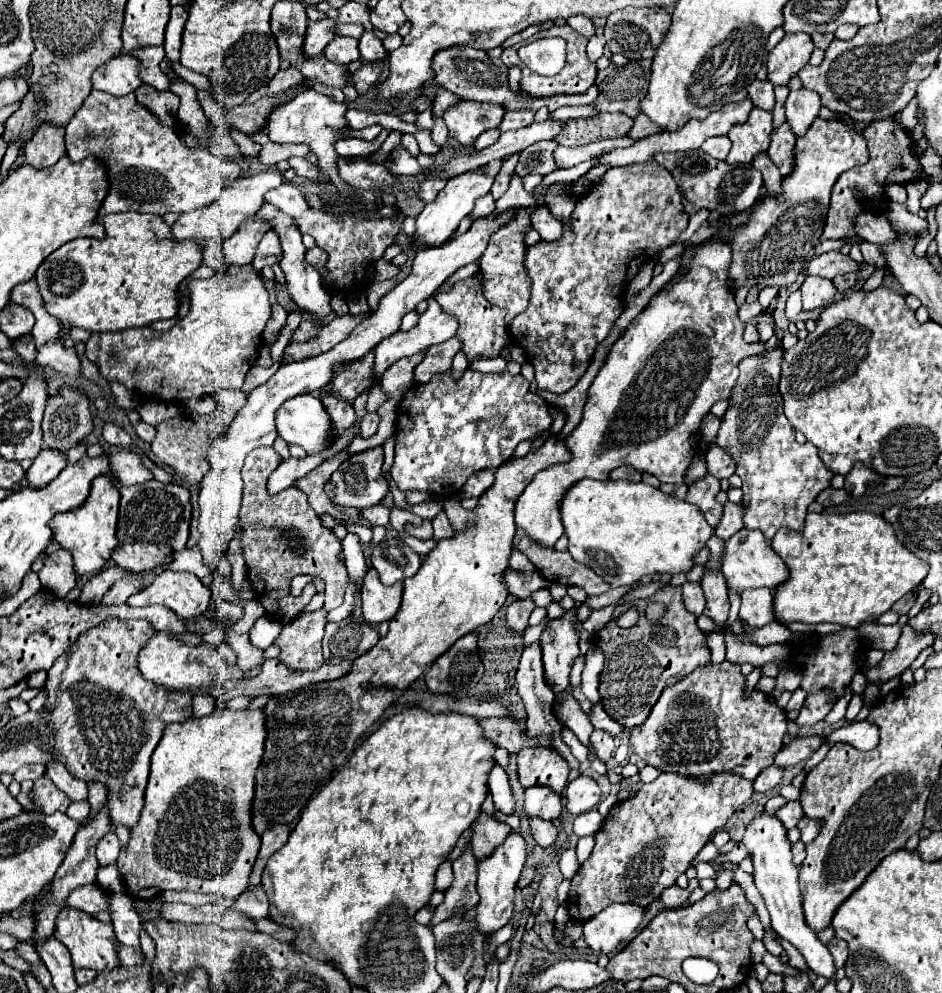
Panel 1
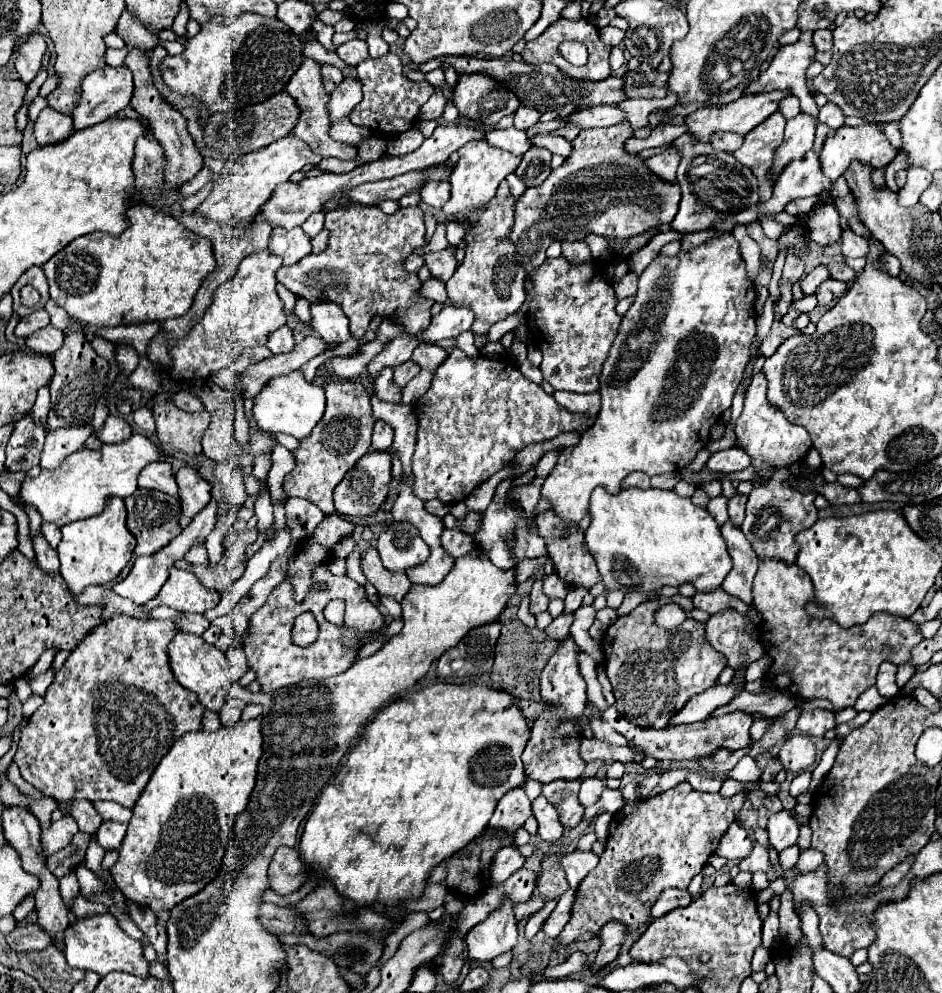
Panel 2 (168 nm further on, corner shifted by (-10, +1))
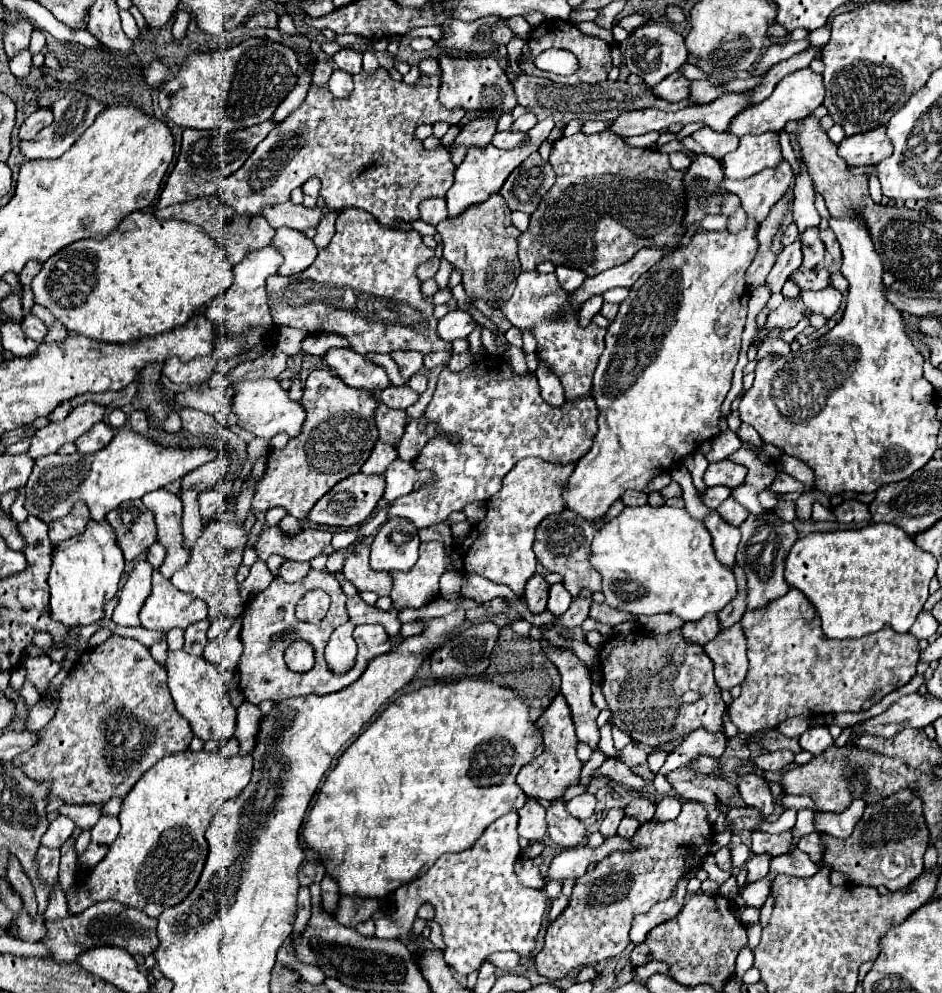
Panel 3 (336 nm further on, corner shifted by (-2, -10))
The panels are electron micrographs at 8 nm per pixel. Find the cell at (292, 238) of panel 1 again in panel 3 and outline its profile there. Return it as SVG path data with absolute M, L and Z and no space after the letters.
M330 349L324 359L348 387L366 391L384 391L390 387L384 367L364 355L358 357L352 349Z

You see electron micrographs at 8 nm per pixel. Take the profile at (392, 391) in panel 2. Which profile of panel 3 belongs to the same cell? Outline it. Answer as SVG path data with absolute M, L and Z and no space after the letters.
M378 401L376 425L378 425L378 431L380 431L380 441L384 441L388 445L396 445L404 435L406 413L390 409L390 407L386 407L384 403Z

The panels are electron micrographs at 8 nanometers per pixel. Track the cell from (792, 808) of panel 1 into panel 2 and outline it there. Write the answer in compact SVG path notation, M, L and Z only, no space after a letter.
M780 810L776 814L770 816L768 820L768 836L770 836L770 844L782 852L788 846L796 844L798 838L798 822L794 818L794 814L790 810Z

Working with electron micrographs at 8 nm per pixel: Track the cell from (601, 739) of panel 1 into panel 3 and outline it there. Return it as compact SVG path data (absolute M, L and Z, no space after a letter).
M548 643L544 647L544 653L546 657L558 667L560 675L562 675L562 695L570 707L570 713L572 713L572 721L576 725L576 737L578 741L582 743L588 743L594 751L598 749L598 739L600 739L600 733L598 733L598 727L596 727L596 717L598 717L598 707L592 703L592 679L590 679L590 669L568 649L568 647L560 647L560 645L554 645L554 643Z

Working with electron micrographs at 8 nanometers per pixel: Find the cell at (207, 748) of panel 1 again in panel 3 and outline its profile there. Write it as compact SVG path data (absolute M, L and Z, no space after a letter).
M182 751L164 757L156 767L148 769L142 779L132 787L132 791L122 799L122 809L118 813L118 821L122 825L116 841L108 847L106 857L88 871L88 877L84 883L78 883L66 893L68 899L68 913L78 915L90 905L96 905L100 901L120 901L128 907L140 909L150 917L158 917L166 907L178 905L188 893L194 889L194 885L200 879L200 873L204 869L206 857L208 857L208 843L204 839L204 831L210 825L212 815L226 803L228 799L234 799L240 795L240 791L248 785L252 773L252 757L250 755L236 755L232 759L220 757L220 751L206 753L206 751Z

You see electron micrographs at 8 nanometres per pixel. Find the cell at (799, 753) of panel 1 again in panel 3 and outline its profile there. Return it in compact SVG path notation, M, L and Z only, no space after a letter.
M776 751L776 753L762 753L756 759L752 759L752 763L766 771L782 771L784 767L788 767L792 763L792 759L794 759L794 753Z

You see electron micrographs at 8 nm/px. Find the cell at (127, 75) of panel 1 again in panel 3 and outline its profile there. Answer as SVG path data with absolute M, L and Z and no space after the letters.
M72 93L72 95L64 95L62 99L58 99L54 103L54 123L44 127L44 131L40 131L36 135L36 139L32 141L20 141L20 153L24 155L24 159L32 161L32 159L56 159L60 155L64 155L70 145L76 143L76 139L94 123L96 115L104 109L106 105L102 105L98 99L86 95L86 93Z

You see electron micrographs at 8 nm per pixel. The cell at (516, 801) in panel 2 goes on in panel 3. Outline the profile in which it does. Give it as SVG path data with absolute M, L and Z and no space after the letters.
M506 813L504 817L496 819L492 825L486 827L482 837L474 843L474 847L466 849L464 853L446 853L442 855L422 877L414 879L408 885L402 885L394 891L394 901L396 901L396 915L376 919L376 931L374 937L380 939L396 939L404 931L408 931L416 919L416 911L420 905L430 903L434 907L434 921L442 927L442 937L446 943L444 959L446 963L456 969L462 975L468 975L476 971L482 961L492 955L494 951L516 951L520 955L520 965L524 969L532 967L534 961L534 949L536 949L536 937L542 925L542 917L546 909L550 907L546 891L540 889L526 889L520 881L518 875L514 873L514 863L520 859L520 845L518 845L518 815Z

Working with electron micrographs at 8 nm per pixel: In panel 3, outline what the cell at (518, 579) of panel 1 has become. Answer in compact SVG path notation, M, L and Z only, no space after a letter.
M556 583L550 587L550 599L548 599L548 609L554 613L554 615L562 615L568 611L572 603L572 597L570 593L564 589L562 583Z

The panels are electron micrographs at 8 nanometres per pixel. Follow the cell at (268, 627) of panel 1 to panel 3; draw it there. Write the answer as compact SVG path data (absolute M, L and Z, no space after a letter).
M248 701L238 707L236 719L236 739L240 741L240 753L252 755L252 747L256 745L256 731L260 729L262 711Z

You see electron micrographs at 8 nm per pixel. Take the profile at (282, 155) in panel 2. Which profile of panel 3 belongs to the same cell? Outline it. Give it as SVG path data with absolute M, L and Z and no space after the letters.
M384 67L372 75L364 71L354 75L354 89L348 99L336 99L328 89L312 85L304 103L268 133L268 137L248 157L244 167L240 167L228 179L222 179L218 199L234 207L240 215L254 217L262 213L262 207L266 205L288 201L296 187L302 187L310 177L318 177L322 183L320 195L334 211L348 207L364 209L392 229L400 229L398 223L402 221L414 223L420 219L420 201L428 197L444 197L454 183L454 165L450 161L449 152L442 146L426 150L422 147L422 141L414 139L414 131L422 123L434 125L446 122L454 125L460 123L460 119L466 115L464 109L450 110L442 107L438 101L438 87L438 77L430 75L420 77L414 85L394 81Z

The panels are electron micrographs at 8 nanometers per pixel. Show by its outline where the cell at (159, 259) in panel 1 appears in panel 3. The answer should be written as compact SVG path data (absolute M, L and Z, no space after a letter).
M134 211L108 235L108 239L82 239L52 255L34 277L32 291L34 301L50 309L68 331L102 343L130 343L184 325L196 311L228 289L232 279L234 273L226 263L222 247L200 227L174 219L156 219L154 213Z

